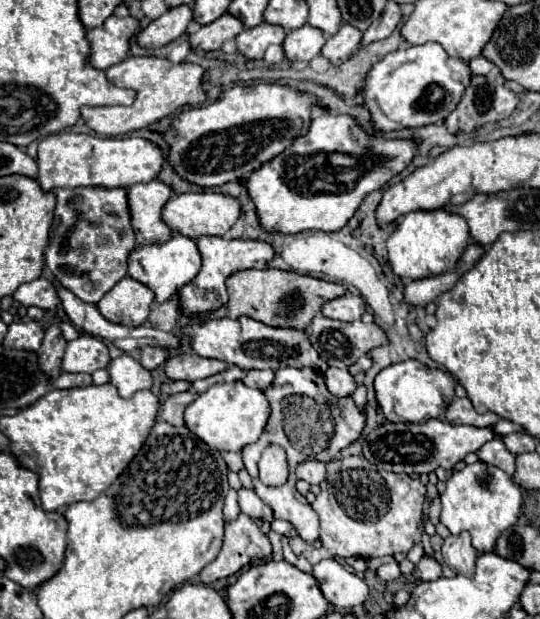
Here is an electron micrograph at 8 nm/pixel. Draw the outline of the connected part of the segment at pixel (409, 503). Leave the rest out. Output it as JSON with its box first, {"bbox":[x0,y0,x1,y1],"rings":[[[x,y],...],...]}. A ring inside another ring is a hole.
{"bbox":[311,459,425,557],"rings":[[[349,459],[327,463],[327,479],[321,493],[311,505],[319,513],[321,543],[329,549],[329,557],[383,557],[399,551],[407,553],[421,541],[419,523],[423,517],[425,485],[409,475],[377,471],[369,467],[351,467]]]}

